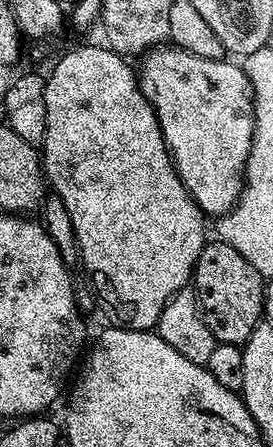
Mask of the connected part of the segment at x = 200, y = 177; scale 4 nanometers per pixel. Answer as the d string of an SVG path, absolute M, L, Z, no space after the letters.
M172 44L154 48L140 59L139 81L143 96L151 104L159 120L173 166L183 180L187 192L197 202L197 207L206 216L220 216L228 212L239 200L245 162L249 159L253 143L253 92L248 76L233 60L203 60L186 50L179 50Z

